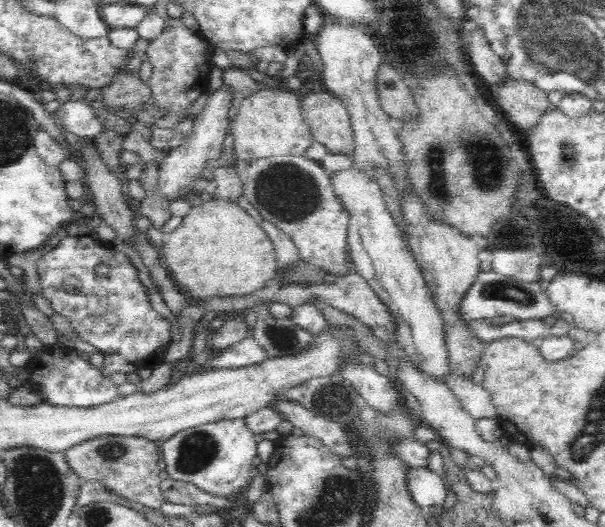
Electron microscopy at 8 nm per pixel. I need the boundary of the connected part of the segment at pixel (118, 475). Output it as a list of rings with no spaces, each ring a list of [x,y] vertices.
[[[100,436],[68,448],[64,457],[80,481],[98,481],[112,493],[146,508],[160,509],[167,502],[160,488],[163,467],[160,445],[155,441],[137,436]]]

